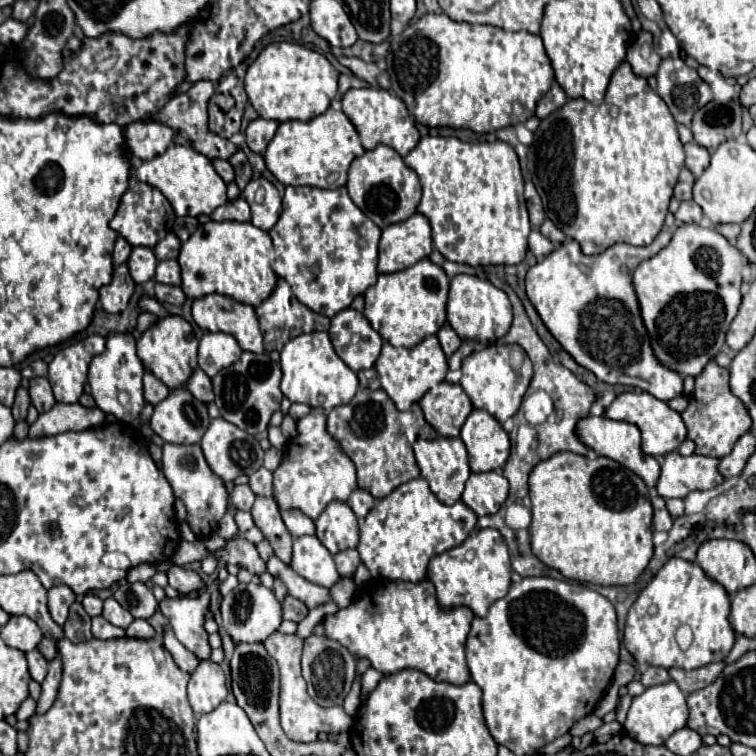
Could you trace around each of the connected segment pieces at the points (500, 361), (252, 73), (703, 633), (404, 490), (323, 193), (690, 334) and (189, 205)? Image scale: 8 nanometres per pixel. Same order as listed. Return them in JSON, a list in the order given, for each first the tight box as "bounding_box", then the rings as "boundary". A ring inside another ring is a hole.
[{"bounding_box":[460,344,532,422],"boundary":[[[490,344],[472,352],[462,362],[460,386],[468,394],[474,408],[490,412],[498,422],[506,422],[520,408],[522,396],[532,380],[532,362],[518,344]]]},{"bounding_box":[246,42,338,122],"boundary":[[[272,42],[248,66],[246,94],[258,116],[276,122],[310,120],[330,106],[338,88],[338,70],[326,56],[292,42]]]},{"bounding_box":[624,558,736,668],"boundary":[[[680,558],[668,560],[650,584],[640,592],[632,608],[628,610],[624,629],[624,646],[634,660],[662,668],[700,668],[710,662],[722,662],[734,646],[736,632],[730,626],[730,596],[724,586],[706,576],[696,564]],[[688,624],[694,632],[694,640],[688,650],[680,650],[674,640],[678,626]]]},{"bounding_box":[358,478,478,582],"boundary":[[[416,478],[394,488],[386,498],[380,498],[376,506],[360,522],[358,552],[372,578],[378,580],[406,580],[422,582],[426,578],[426,566],[432,556],[460,546],[474,530],[478,516],[462,502],[448,506],[442,504],[430,490],[424,478]]]},{"bounding_box":[268,186,380,318],"boundary":[[[286,186],[280,220],[268,234],[272,236],[276,248],[276,276],[288,280],[294,296],[314,312],[332,318],[340,310],[348,308],[358,294],[364,294],[368,286],[376,284],[380,228],[368,216],[364,216],[364,212],[360,214],[360,208],[350,200],[346,188],[322,190],[316,186]]]},{"bounding_box":[634,224,742,376],"boundary":[[[702,224],[678,226],[668,246],[664,246],[654,258],[644,260],[634,270],[634,288],[638,294],[642,320],[650,334],[656,358],[664,366],[682,376],[698,376],[724,344],[728,326],[732,324],[740,306],[740,286],[742,286],[742,252],[738,248],[734,248],[712,226]]]},{"bounding_box":[136,144,228,216],"boundary":[[[170,144],[164,154],[158,154],[152,160],[146,160],[136,170],[136,178],[140,182],[146,182],[146,184],[158,188],[170,200],[170,204],[178,216],[210,214],[214,208],[228,202],[224,180],[216,174],[216,170],[212,168],[212,162],[204,154],[196,152],[194,148]]]}]

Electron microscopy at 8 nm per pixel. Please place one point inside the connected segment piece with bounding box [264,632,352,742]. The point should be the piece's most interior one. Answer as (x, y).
(302, 719)

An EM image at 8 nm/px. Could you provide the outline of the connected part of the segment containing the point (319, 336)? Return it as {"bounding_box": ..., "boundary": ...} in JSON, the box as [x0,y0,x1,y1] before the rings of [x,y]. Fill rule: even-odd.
{"bounding_box":[280,332,358,410],"boundary":[[[310,332],[292,338],[280,352],[282,392],[290,402],[304,402],[312,408],[332,410],[348,404],[358,390],[358,376],[334,352],[328,332]]]}

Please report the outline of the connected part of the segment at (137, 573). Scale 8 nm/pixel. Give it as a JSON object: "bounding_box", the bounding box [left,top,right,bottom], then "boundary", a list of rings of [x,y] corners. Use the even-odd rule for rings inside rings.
{"bounding_box":[128,564,158,582],"boundary":[[[140,564],[136,568],[128,570],[128,582],[148,582],[152,580],[152,576],[158,572],[158,564]]]}

